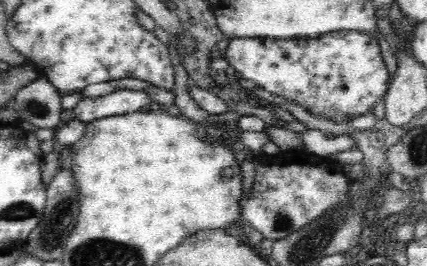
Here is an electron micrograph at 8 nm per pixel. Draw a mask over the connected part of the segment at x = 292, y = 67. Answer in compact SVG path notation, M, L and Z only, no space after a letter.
M334 31L315 38L296 38L291 40L272 38L230 39L225 49L225 58L231 68L232 78L250 79L256 87L268 93L292 101L304 107L308 113L326 117L330 121L341 121L372 113L374 105L385 97L390 81L390 73L380 54L378 41L370 35L358 31Z

